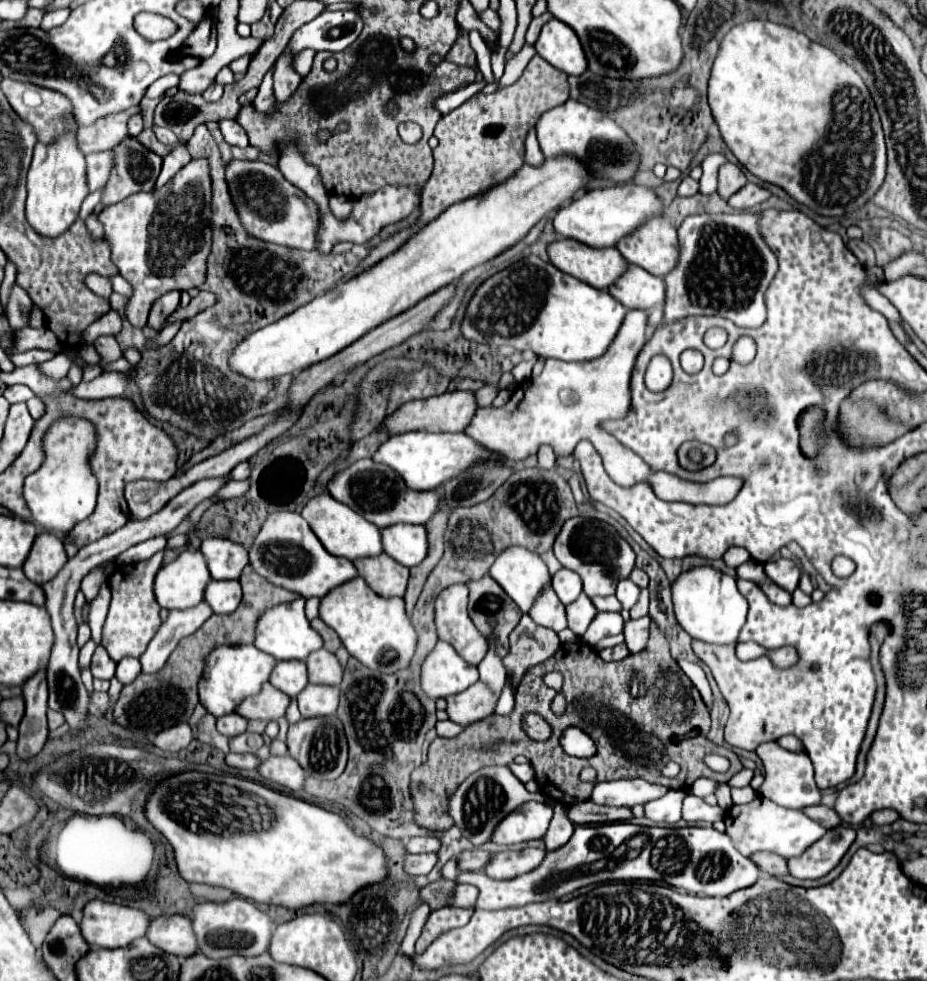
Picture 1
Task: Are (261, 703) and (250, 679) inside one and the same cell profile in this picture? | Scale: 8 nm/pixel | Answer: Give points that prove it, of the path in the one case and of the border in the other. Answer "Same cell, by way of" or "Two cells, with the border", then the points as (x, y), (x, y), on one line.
Two cells, with the border (235, 713), (236, 708), (238, 708), (238, 706), (246, 698), (259, 694), (259, 691), (262, 691), (262, 686), (264, 684), (269, 683)

